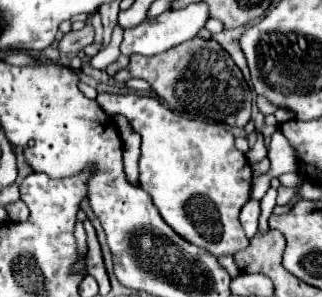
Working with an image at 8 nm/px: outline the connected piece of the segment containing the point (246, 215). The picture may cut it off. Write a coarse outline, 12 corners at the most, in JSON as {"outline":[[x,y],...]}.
{"outline":[[248,200],[240,222],[248,238],[258,232],[260,202]]}

